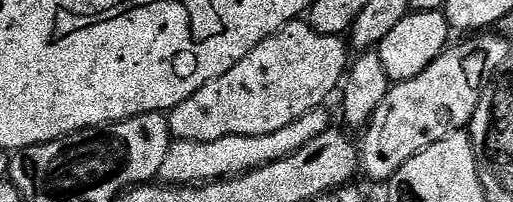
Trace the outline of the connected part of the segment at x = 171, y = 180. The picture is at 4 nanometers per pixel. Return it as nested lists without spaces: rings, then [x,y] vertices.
[[[323,106],[315,108],[309,114],[301,114],[299,120],[289,122],[289,126],[281,126],[281,130],[273,130],[273,134],[264,136],[230,136],[217,142],[175,140],[169,154],[165,154],[165,162],[161,162],[158,179],[167,186],[198,186],[208,180],[221,180],[252,172],[255,168],[293,155],[301,150],[301,146],[313,142],[313,138],[328,131],[327,110]]]

